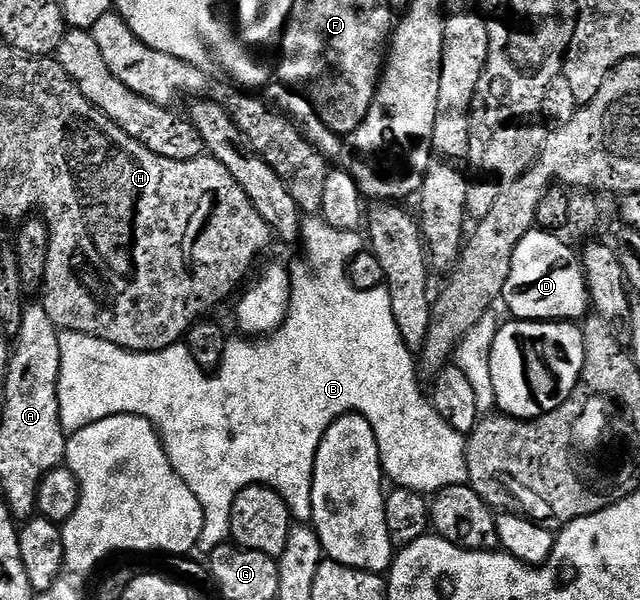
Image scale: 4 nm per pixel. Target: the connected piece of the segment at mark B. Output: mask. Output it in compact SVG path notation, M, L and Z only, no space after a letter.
M309 214L302 219L301 235L299 237L299 248L305 251L305 261L291 268L289 277L289 312L285 315L279 327L273 332L260 338L240 338L241 340L230 339L225 345L220 364L217 365L212 374L207 374L206 369L201 368L191 358L191 354L185 349L184 343L178 342L165 348L162 352L129 352L126 348L115 346L106 340L100 340L94 336L84 336L78 332L61 332L59 338L59 358L61 369L59 370L59 382L57 383L57 394L59 396L59 418L63 430L67 434L78 432L83 426L99 422L108 416L142 416L150 420L157 429L165 445L165 453L169 456L171 466L176 470L177 476L183 478L183 482L199 498L199 506L203 506L203 534L199 545L202 553L214 552L220 544L230 539L229 515L233 500L243 489L252 484L266 484L273 488L287 502L290 517L297 522L309 522L312 518L312 474L315 466L316 451L319 448L320 440L324 432L336 419L349 413L362 415L374 428L375 438L378 439L379 454L381 455L381 469L384 475L396 487L409 488L413 492L422 494L436 494L447 486L456 484L469 484L469 471L467 470L467 458L465 450L467 440L462 433L457 432L437 413L431 403L430 397L421 393L417 385L419 368L415 363L414 353L403 342L399 334L399 326L395 326L395 314L391 314L391 298L385 287L375 290L360 292L349 284L349 263L355 258L355 254L362 252L361 244L357 244L358 233L335 229L329 226L325 220L317 214Z

